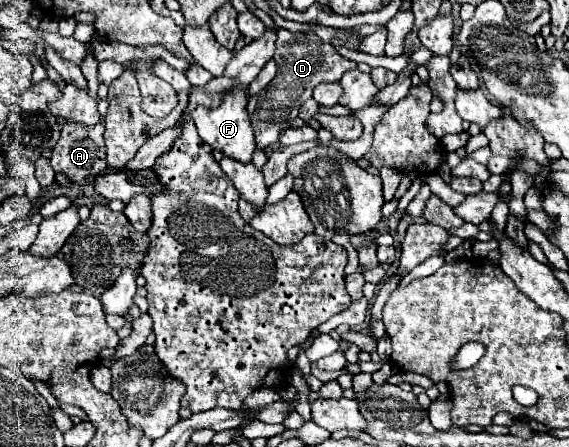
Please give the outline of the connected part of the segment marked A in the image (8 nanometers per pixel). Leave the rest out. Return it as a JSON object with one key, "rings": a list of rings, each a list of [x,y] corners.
{"rings":[[[66,122],[62,126],[60,140],[52,148],[52,156],[50,156],[54,172],[66,174],[80,188],[90,184],[96,176],[104,174],[106,172],[106,154],[104,154],[104,136],[102,134],[104,134],[104,124],[102,122],[96,124],[96,126],[88,126],[88,128],[84,128],[80,124]]]}

